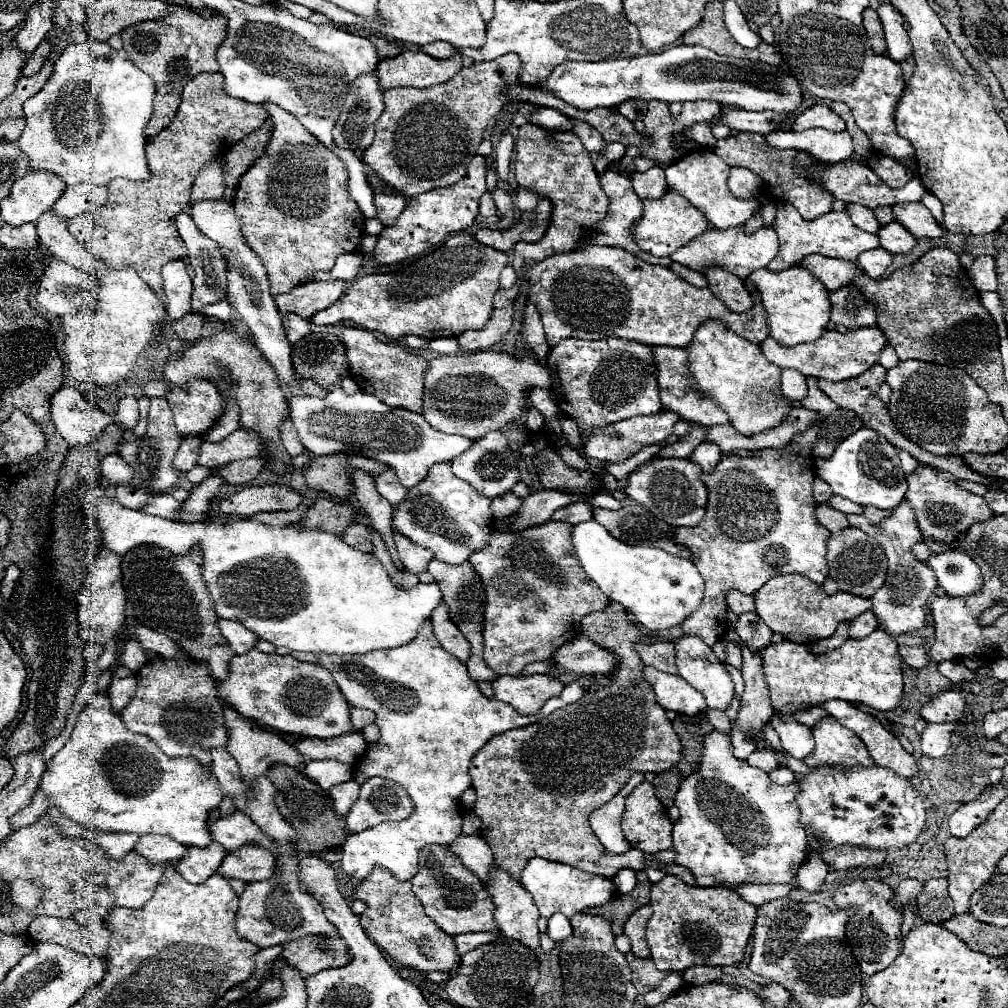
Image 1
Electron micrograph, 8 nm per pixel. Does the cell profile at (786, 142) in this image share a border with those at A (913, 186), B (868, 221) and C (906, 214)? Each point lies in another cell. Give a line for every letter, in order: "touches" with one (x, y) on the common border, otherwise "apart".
A: touches (833, 162)
B: apart
C: apart

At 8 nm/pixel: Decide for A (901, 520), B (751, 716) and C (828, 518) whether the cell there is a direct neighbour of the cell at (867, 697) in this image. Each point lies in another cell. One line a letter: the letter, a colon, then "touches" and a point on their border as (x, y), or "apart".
A: touches (886, 631)
B: touches (767, 687)
C: apart

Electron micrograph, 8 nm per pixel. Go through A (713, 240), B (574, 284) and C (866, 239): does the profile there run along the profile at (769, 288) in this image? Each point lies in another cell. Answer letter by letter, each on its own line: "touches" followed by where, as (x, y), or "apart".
A: touches (755, 270)
B: touches (767, 318)
C: touches (781, 270)

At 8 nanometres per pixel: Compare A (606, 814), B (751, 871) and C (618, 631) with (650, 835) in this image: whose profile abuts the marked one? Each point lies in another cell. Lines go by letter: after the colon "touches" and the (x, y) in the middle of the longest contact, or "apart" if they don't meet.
A: touches (622, 815)
B: touches (671, 835)
C: touches (639, 849)

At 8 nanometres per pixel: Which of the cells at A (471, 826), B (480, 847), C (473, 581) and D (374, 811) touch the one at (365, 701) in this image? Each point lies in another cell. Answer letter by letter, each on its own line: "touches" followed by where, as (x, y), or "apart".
A: touches (462, 821)
B: touches (455, 838)
C: touches (470, 676)
D: touches (386, 778)

